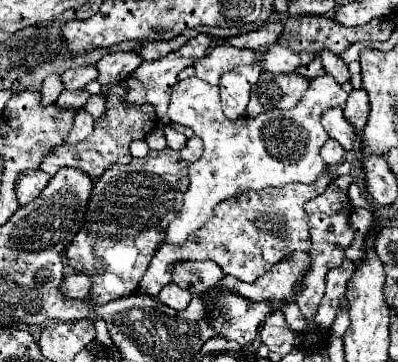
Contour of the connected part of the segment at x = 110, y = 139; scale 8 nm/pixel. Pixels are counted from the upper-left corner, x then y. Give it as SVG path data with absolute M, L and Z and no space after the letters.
M120 81L118 85L114 85L114 89L110 89L110 95L106 97L106 111L100 119L94 121L94 131L90 133L90 137L86 137L86 141L80 141L76 145L64 143L52 149L40 163L40 169L48 175L54 175L60 167L76 167L76 169L86 171L90 177L98 179L110 165L130 163L132 161L130 143L136 139L144 139L154 129L154 125L156 125L154 107L152 105L128 105L126 85L124 81Z

